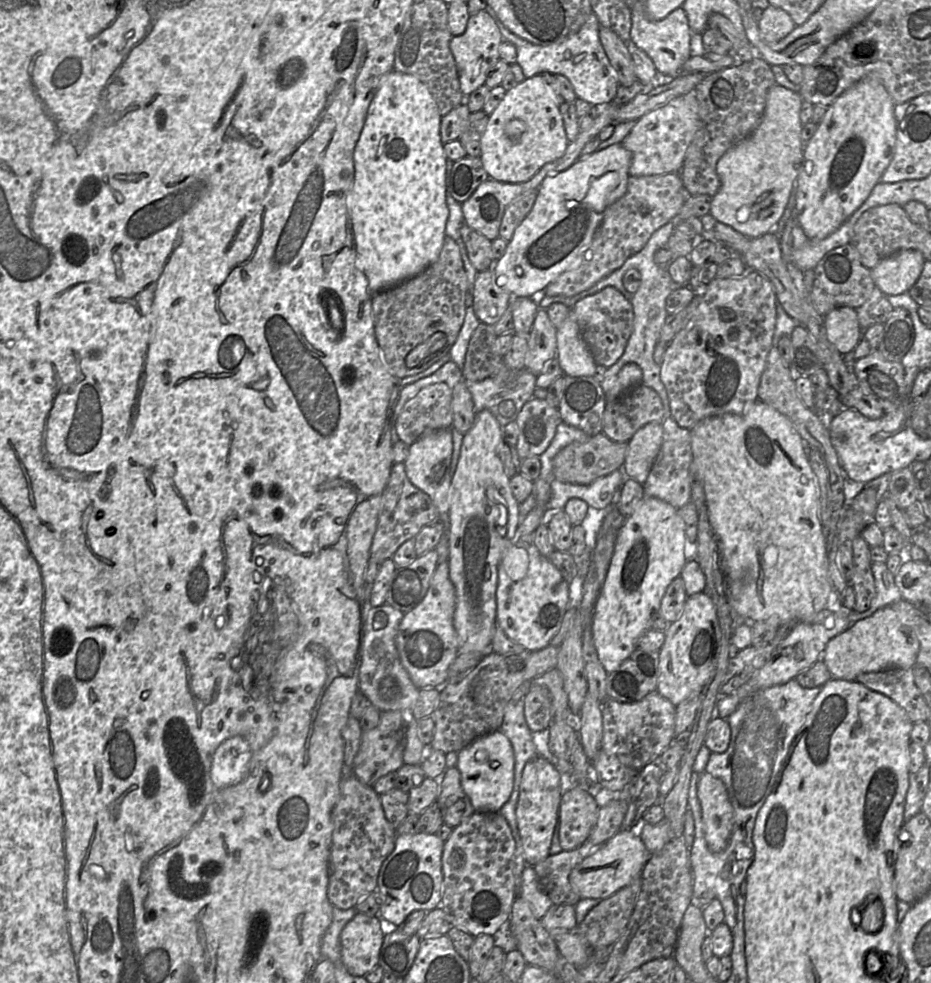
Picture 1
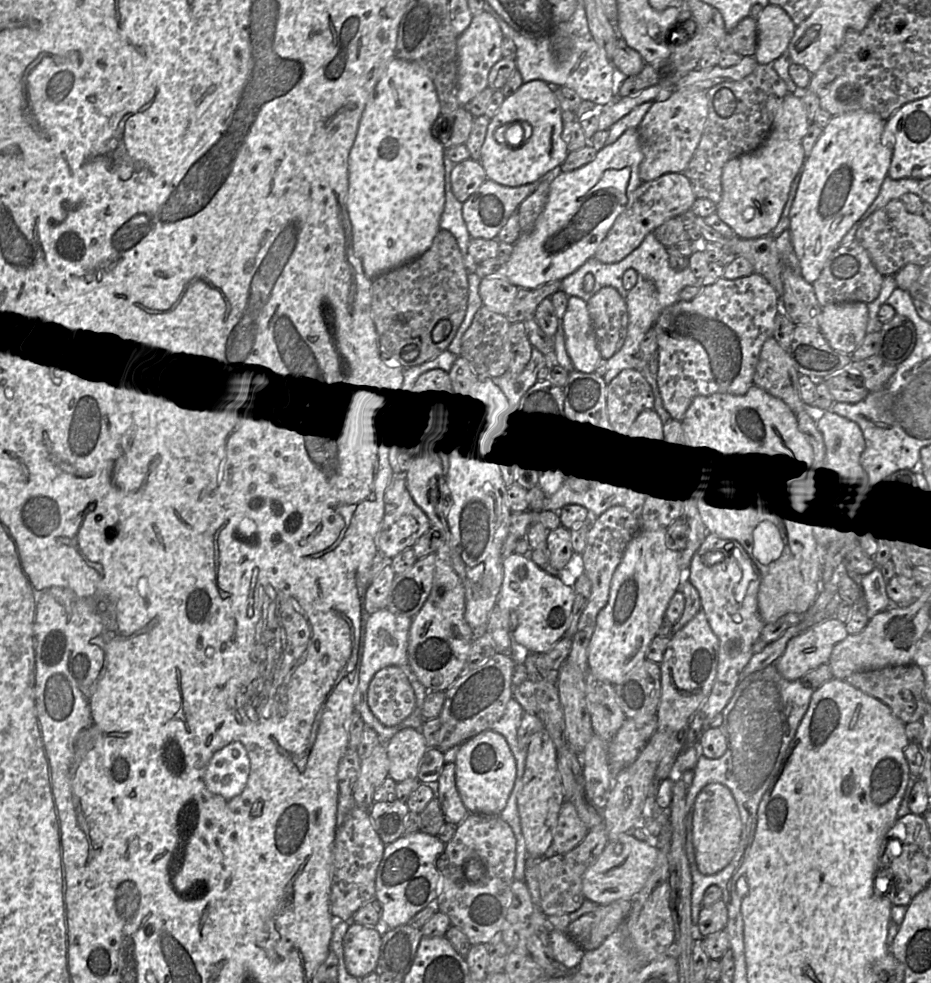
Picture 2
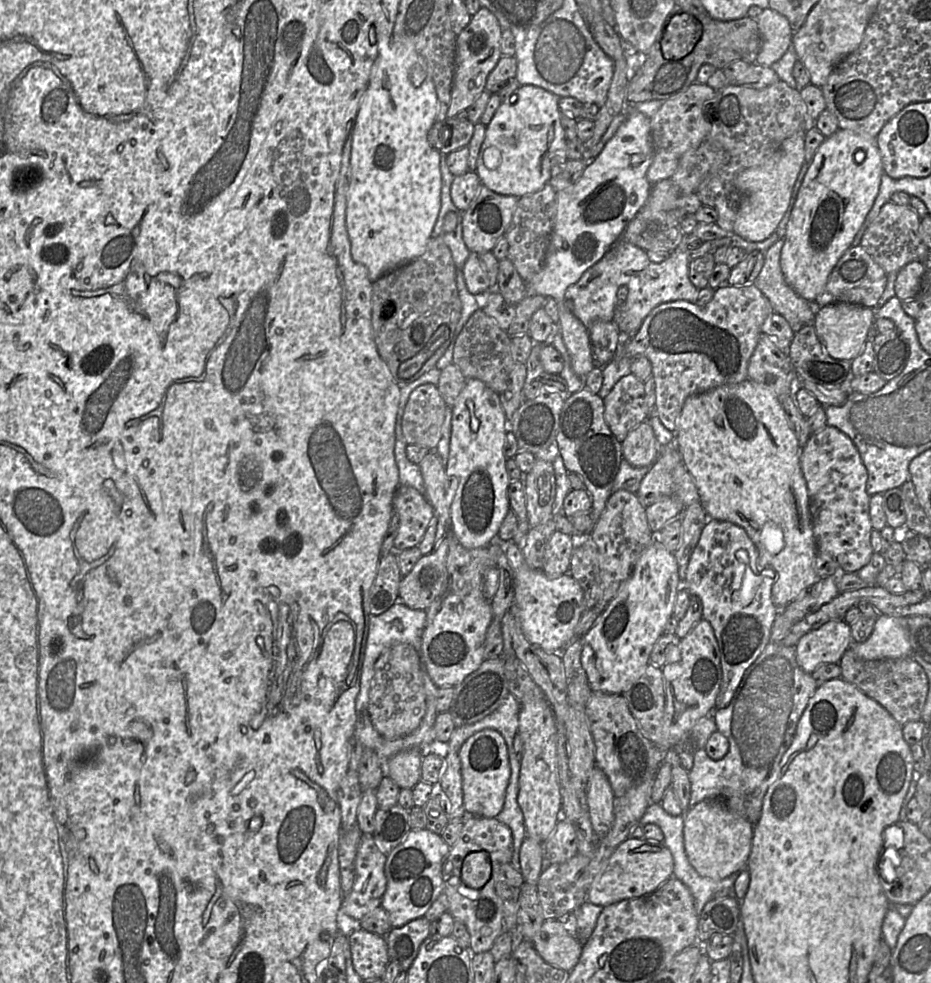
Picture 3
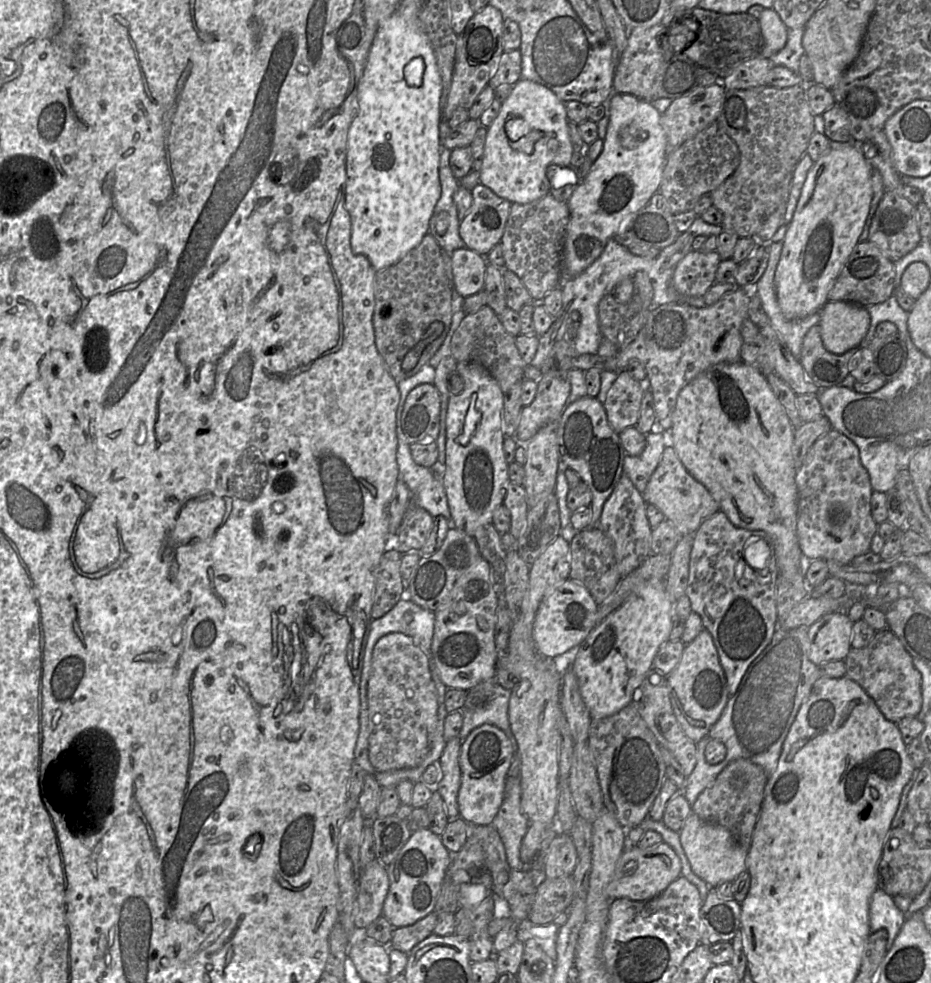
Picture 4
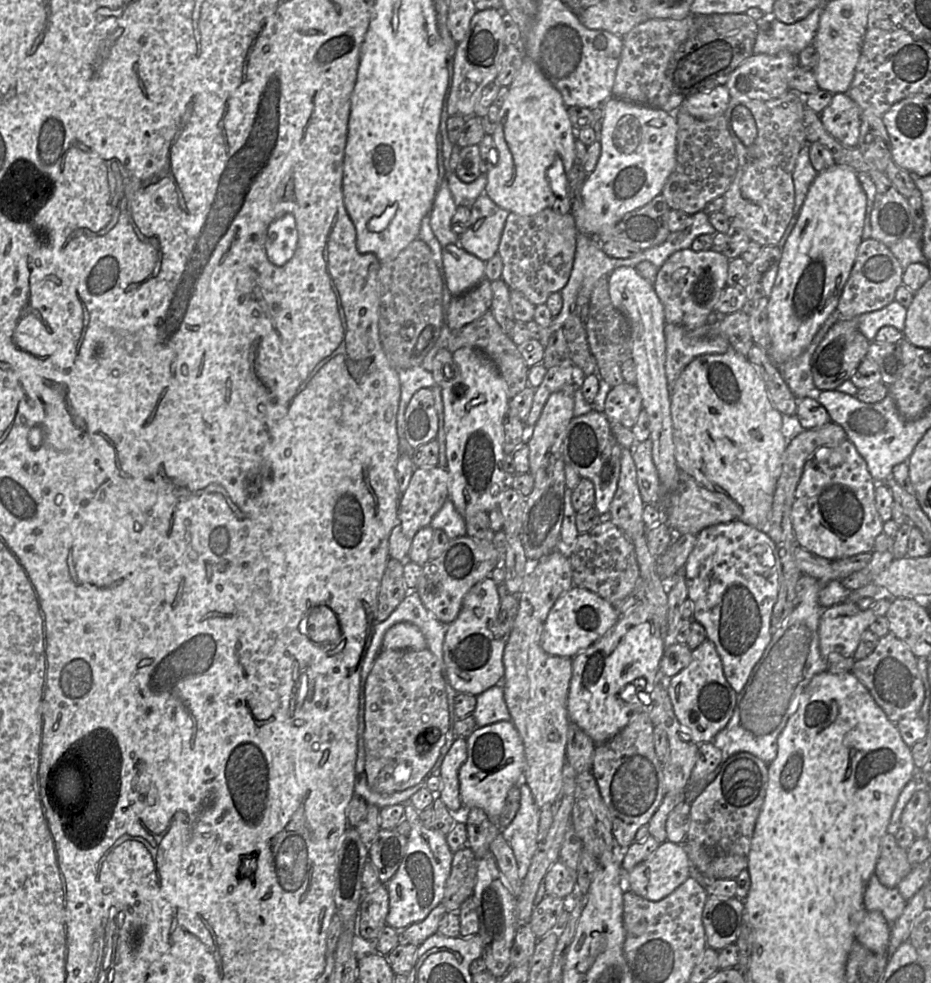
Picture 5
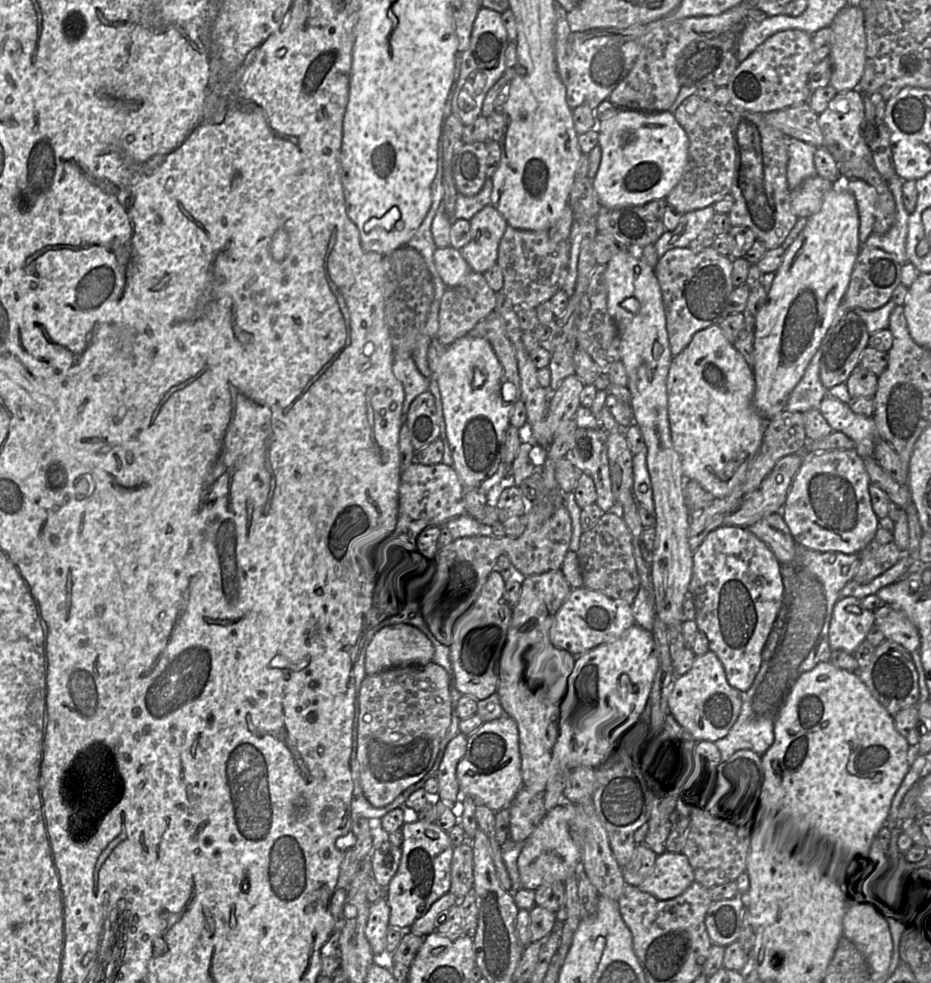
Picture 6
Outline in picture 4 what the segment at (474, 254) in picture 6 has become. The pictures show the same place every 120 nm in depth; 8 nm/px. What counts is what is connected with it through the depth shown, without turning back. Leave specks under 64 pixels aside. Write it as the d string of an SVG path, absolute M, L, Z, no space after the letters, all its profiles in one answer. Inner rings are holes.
M481 183L471 192L472 205L460 222L459 234L466 248L487 256L501 242L512 203Z

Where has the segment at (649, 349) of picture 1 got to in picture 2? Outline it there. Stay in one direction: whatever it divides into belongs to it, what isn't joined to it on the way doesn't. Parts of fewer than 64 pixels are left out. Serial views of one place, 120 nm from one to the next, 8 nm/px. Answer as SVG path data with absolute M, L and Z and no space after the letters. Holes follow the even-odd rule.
M653 233L648 234L641 244L626 258L616 264L604 264L594 257L587 260L577 271L560 281L560 290L568 297L576 296L586 302L603 287L615 288L620 296L625 299L628 310L628 330L625 342L620 351L605 365L604 382L609 383L623 370L634 369L642 373L650 385L654 395L653 412L657 414L657 420L661 420L668 426L669 414L663 407L658 390L656 377L651 375L648 365L641 360L640 344L646 333L654 326L660 313L667 307L680 301L680 292L687 286L701 286L701 280L697 279L689 267L675 271L669 266L667 248L662 245ZM634 269L637 272L637 282L631 291L627 292L622 285L622 277L625 271ZM592 274L594 277L593 289L584 291L585 276Z

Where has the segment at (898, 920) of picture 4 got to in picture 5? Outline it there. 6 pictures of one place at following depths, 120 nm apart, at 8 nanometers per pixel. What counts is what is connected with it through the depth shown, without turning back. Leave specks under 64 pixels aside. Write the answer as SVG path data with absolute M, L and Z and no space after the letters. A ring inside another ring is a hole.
M873 873L863 894L863 904L867 911L880 912L889 925L892 925L903 913L907 901L897 888L883 886Z

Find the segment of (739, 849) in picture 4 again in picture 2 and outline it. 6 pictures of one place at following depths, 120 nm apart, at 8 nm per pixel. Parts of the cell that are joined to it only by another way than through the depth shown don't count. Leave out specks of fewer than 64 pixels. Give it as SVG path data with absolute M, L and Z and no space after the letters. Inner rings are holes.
M720 783L706 785L696 797L692 813L692 842L699 871L714 875L724 869L737 852L741 832L740 813L730 790Z

